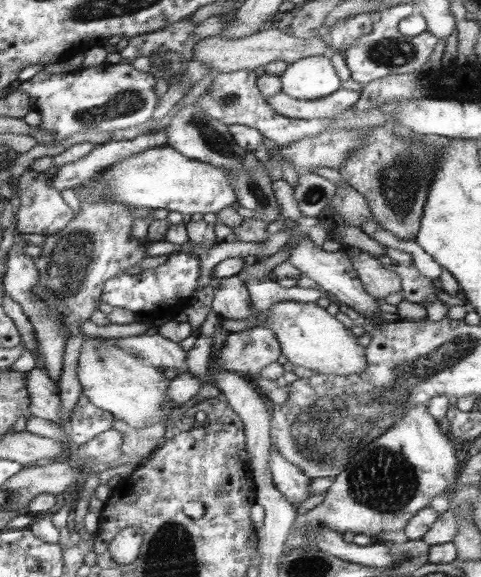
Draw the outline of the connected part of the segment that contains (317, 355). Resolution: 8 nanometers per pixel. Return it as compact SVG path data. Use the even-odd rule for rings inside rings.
M277 301L269 307L270 314L264 325L272 328L281 344L281 354L296 367L306 367L313 373L352 375L367 367L365 347L358 339L317 302Z

